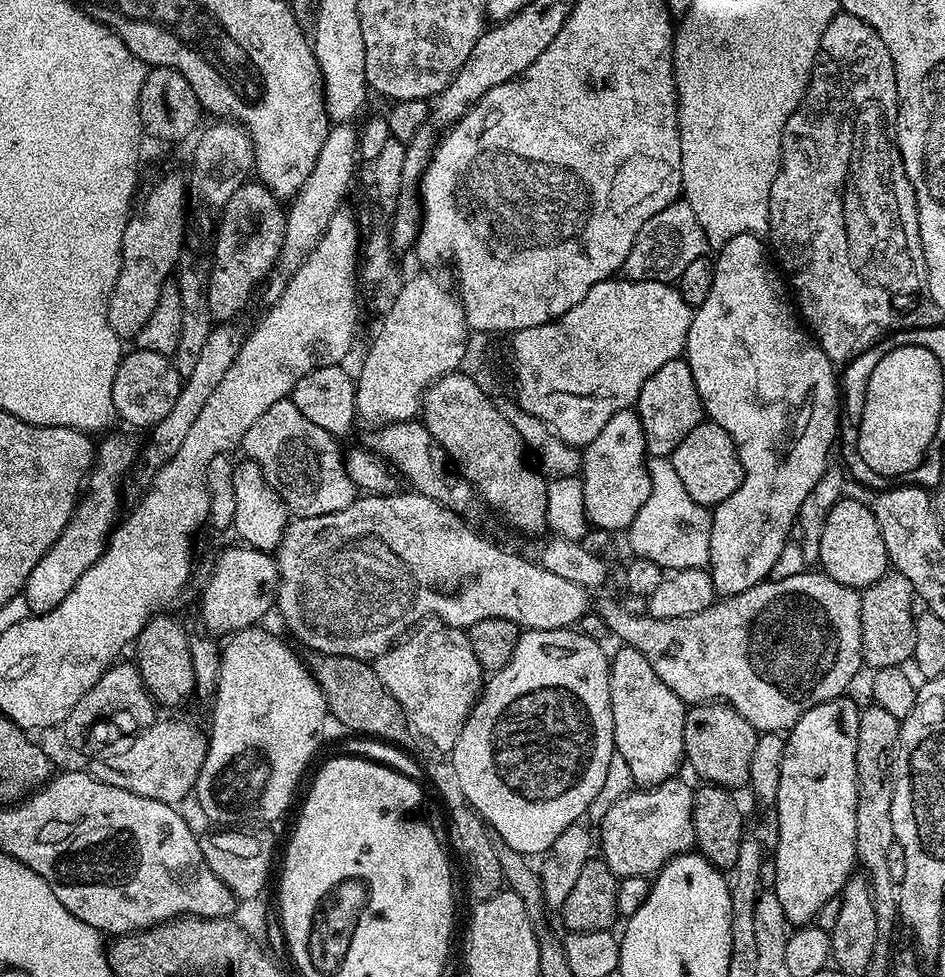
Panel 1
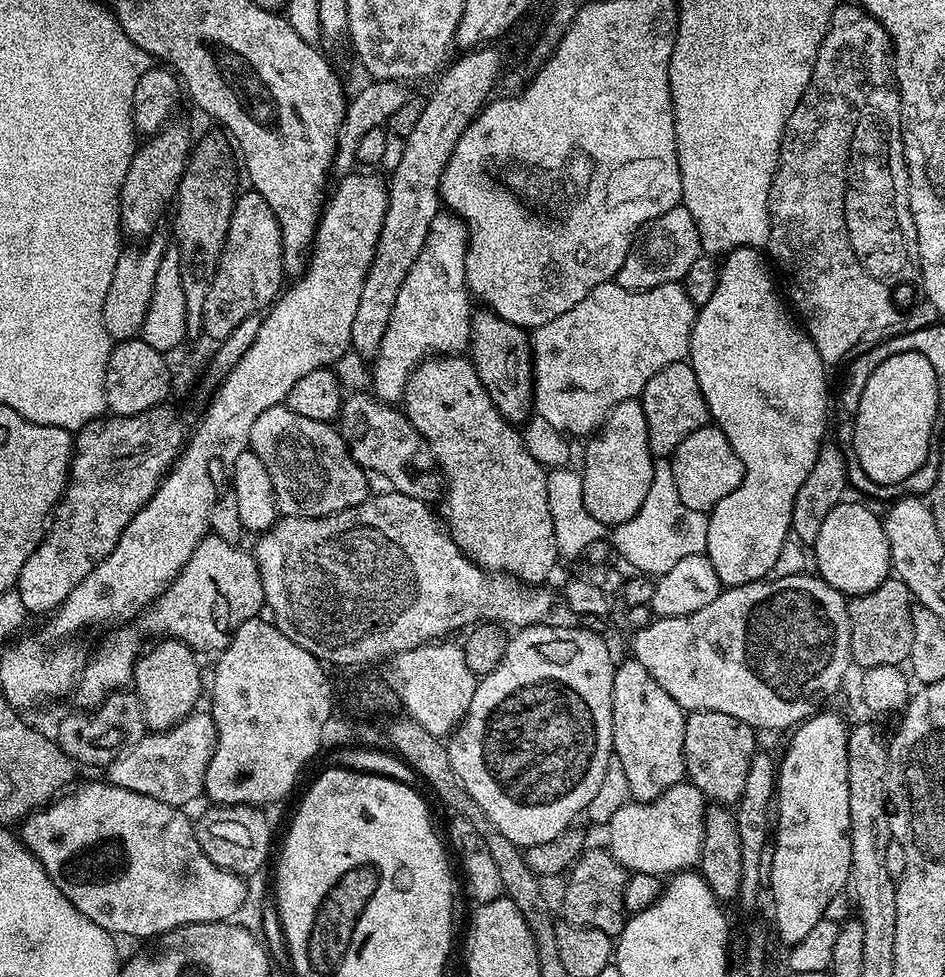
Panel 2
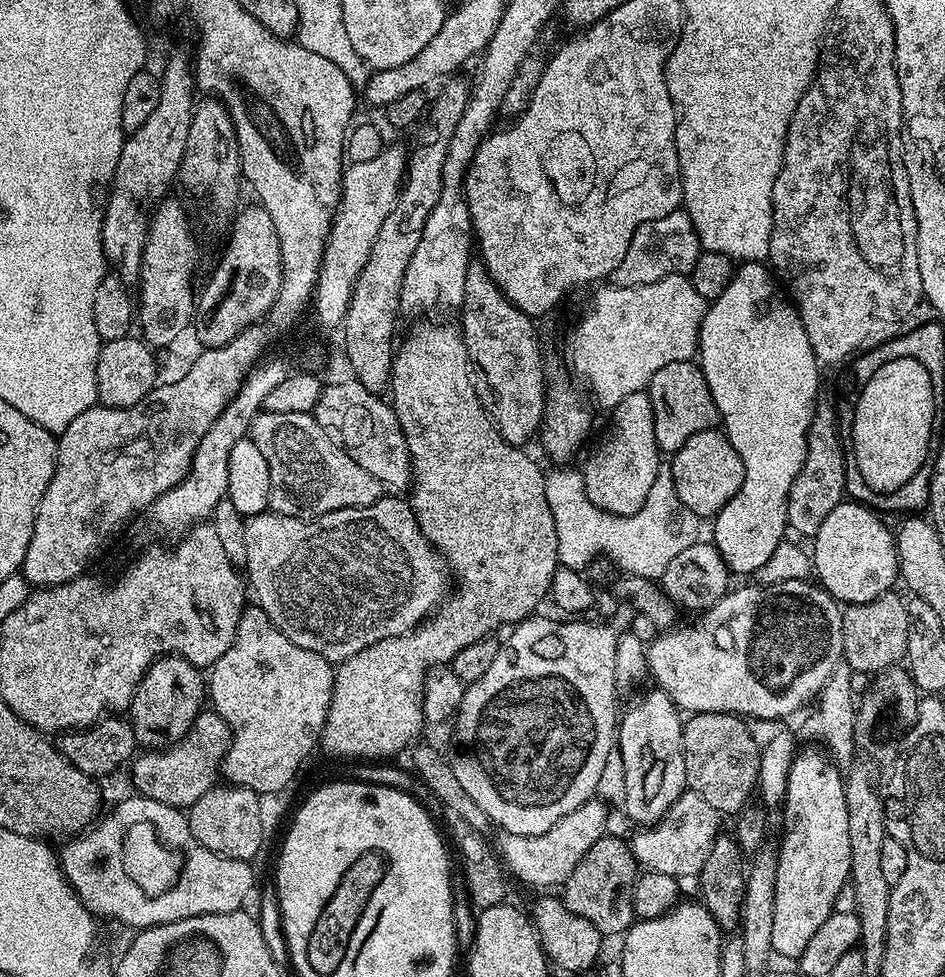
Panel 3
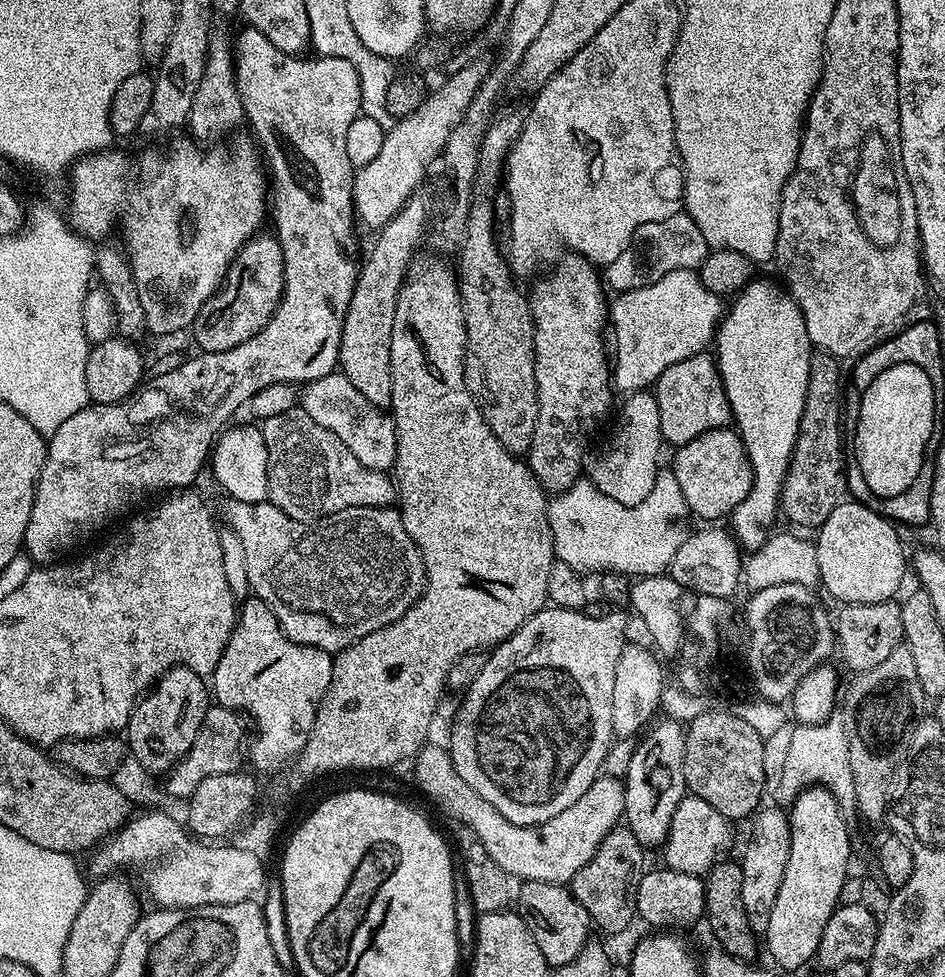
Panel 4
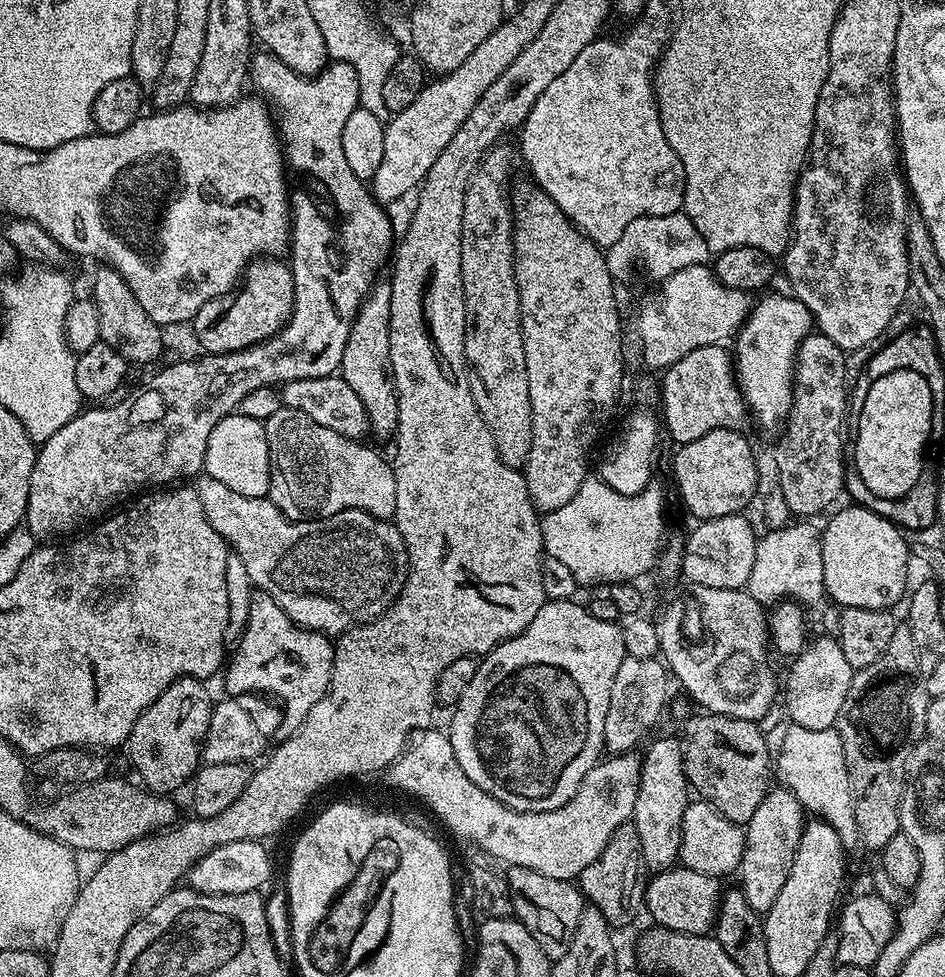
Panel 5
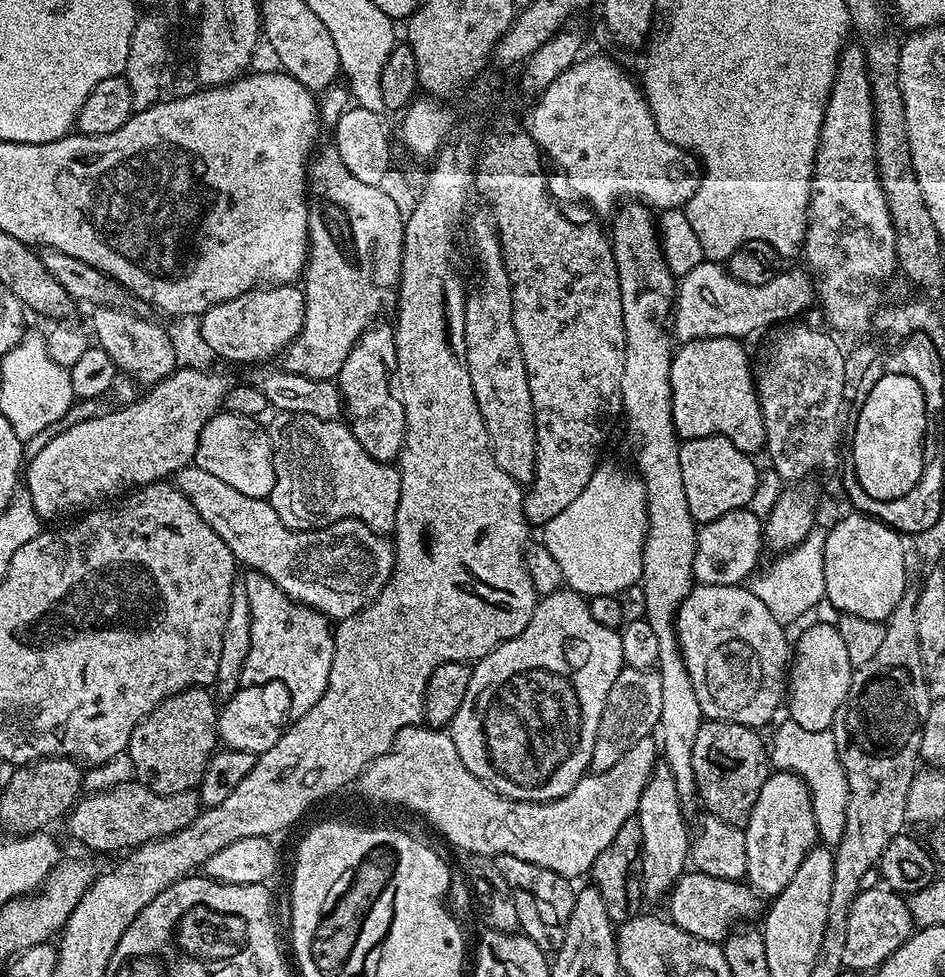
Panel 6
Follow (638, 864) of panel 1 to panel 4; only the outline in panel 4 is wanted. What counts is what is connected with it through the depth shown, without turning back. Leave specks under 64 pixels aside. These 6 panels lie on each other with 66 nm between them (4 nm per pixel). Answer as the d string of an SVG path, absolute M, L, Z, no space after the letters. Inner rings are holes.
M691 794L684 795L682 802L678 802L678 810L674 810L668 836L662 845L663 863L683 874L701 878L707 876L709 870L719 864L727 853L724 851L731 846L732 828L733 825L722 814L718 814L710 802Z

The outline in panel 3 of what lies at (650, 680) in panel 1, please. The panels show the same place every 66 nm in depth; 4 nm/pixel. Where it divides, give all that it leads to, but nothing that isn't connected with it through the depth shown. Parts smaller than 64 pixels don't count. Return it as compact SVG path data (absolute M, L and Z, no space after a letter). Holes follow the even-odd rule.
M651 690L633 708L623 709L618 720L618 747L626 770L626 794L622 811L636 823L636 826L657 824L658 821L678 802L678 798L688 788L686 782L686 762L684 761L684 720L681 709L666 693Z

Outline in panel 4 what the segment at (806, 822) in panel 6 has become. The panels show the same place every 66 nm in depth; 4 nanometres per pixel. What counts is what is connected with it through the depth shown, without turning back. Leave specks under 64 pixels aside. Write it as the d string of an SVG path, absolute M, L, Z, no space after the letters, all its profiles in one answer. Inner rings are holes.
M761 809L753 819L752 836L740 857L743 866L742 902L745 903L750 926L757 934L763 934L769 928L770 913L774 910L778 889L782 886L782 877L789 862L792 830L788 820L789 815L785 811Z

